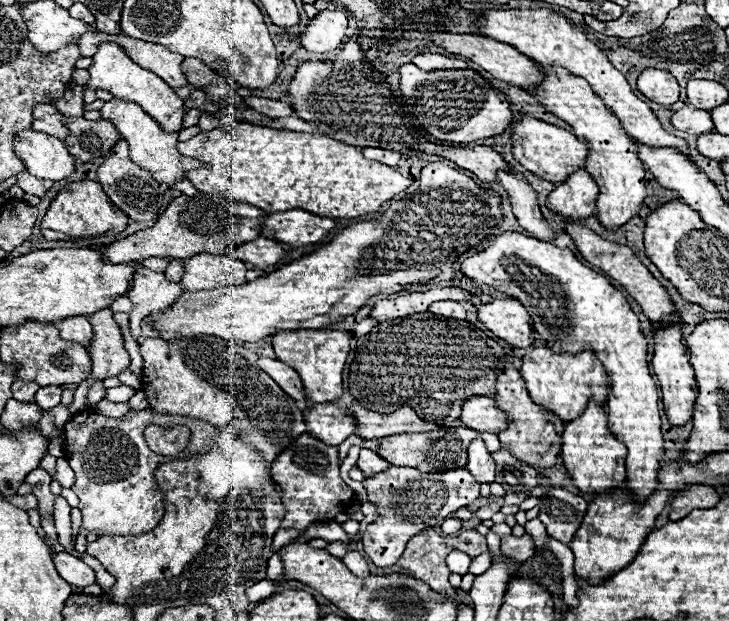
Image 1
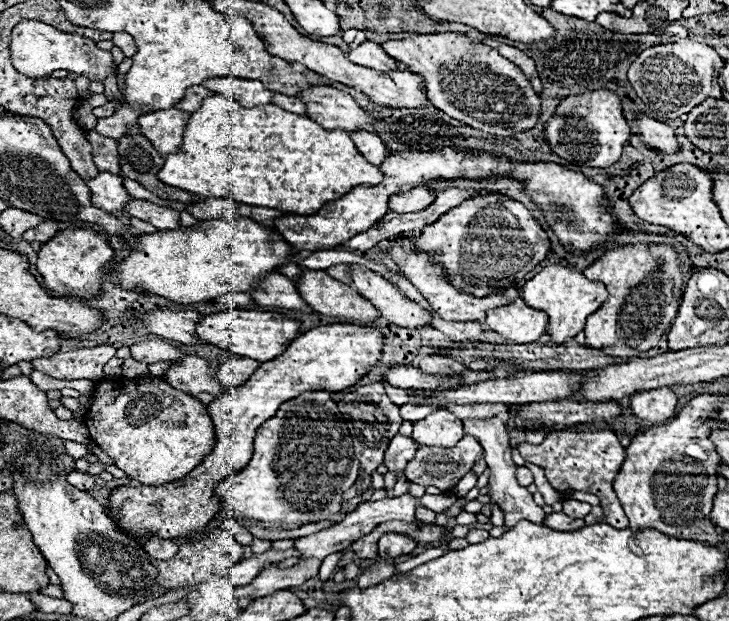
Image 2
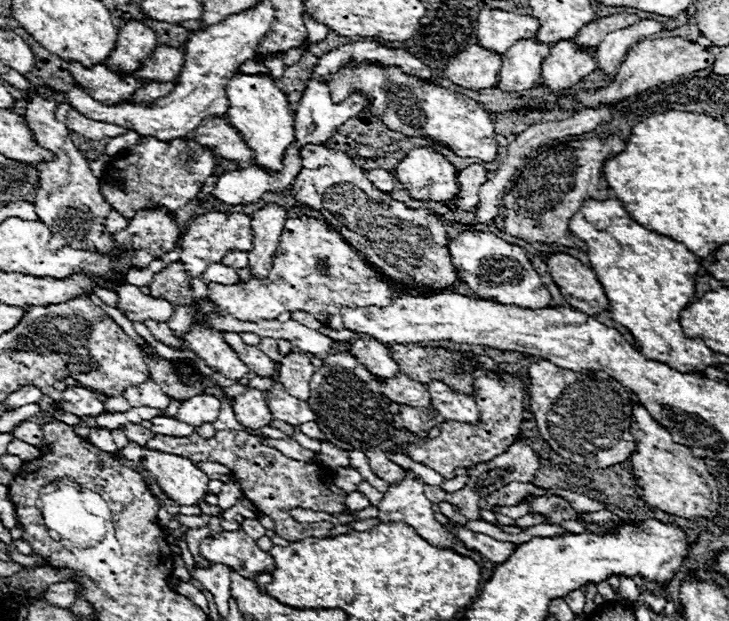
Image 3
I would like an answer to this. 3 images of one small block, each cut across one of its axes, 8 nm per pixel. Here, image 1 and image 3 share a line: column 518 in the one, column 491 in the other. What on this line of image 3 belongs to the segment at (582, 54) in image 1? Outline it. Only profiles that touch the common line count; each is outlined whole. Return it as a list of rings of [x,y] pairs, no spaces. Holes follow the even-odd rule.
[[[480,10],[478,44],[490,52],[504,54],[514,42],[534,38],[540,22],[532,16],[520,16],[504,10]]]

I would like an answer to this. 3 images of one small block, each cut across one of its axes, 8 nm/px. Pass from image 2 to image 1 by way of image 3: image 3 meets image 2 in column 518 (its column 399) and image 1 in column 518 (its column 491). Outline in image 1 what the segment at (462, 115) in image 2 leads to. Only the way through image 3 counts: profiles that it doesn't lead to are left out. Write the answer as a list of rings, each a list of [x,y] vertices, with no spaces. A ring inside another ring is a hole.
[[[528,114],[514,120],[510,128],[512,128],[512,156],[536,176],[558,184],[558,182],[564,182],[578,168],[584,168],[588,148],[574,134]]]

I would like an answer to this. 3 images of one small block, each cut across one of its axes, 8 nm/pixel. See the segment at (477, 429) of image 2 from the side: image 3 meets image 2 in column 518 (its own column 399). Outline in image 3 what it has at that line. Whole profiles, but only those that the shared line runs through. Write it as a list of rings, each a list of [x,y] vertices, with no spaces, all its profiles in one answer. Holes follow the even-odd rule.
[[[406,470],[406,480],[404,482],[400,482],[400,484],[396,484],[396,486],[390,486],[386,492],[384,492],[384,498],[382,498],[382,502],[376,506],[380,512],[378,512],[378,520],[380,522],[404,522],[404,524],[408,524],[408,526],[412,526],[414,528],[414,532],[418,532],[418,536],[422,536],[422,538],[426,538],[426,540],[430,540],[430,542],[434,542],[434,546],[446,546],[446,548],[454,548],[454,550],[458,550],[460,554],[466,554],[466,556],[470,556],[470,558],[474,558],[476,562],[480,562],[480,566],[482,566],[482,556],[480,554],[474,554],[474,552],[470,552],[470,550],[466,550],[464,546],[460,546],[460,544],[456,544],[456,538],[452,536],[452,534],[448,534],[446,532],[446,528],[442,526],[442,524],[438,524],[436,520],[434,520],[434,512],[432,512],[432,502],[424,496],[424,490],[422,490],[422,486],[424,486],[424,482],[422,480],[416,480],[416,476],[410,472],[410,470]]]

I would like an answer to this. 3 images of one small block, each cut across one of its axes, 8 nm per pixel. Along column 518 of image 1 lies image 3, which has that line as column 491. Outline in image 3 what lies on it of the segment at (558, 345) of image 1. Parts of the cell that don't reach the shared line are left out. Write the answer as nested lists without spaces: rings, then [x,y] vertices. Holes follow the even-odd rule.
[[[462,232],[456,240],[448,244],[454,268],[458,270],[460,280],[484,300],[494,300],[506,306],[520,308],[548,308],[552,306],[552,296],[542,284],[540,274],[534,264],[528,260],[526,250],[506,240],[494,236],[492,232]]]

